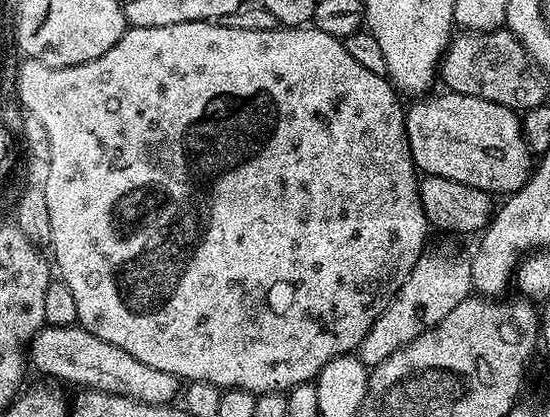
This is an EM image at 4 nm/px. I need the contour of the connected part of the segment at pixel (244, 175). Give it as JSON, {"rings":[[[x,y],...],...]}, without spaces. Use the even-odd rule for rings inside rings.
{"rings":[[[193,21],[192,23],[172,23],[172,27],[140,27],[139,29],[127,28],[121,39],[104,55],[92,59],[88,63],[80,63],[72,67],[60,67],[59,69],[41,69],[40,67],[28,67],[18,72],[18,98],[21,108],[35,117],[34,121],[44,131],[48,131],[48,147],[50,148],[50,162],[48,163],[48,175],[44,179],[42,189],[47,196],[48,214],[51,220],[51,241],[49,248],[54,249],[53,264],[60,272],[60,280],[72,291],[72,296],[78,308],[77,324],[82,328],[92,331],[104,343],[112,343],[120,347],[120,351],[128,351],[128,355],[136,355],[140,363],[148,363],[148,367],[156,367],[156,371],[168,371],[172,376],[183,382],[203,381],[212,383],[219,389],[243,389],[255,395],[264,393],[285,394],[292,387],[296,387],[305,381],[314,381],[326,364],[337,357],[353,354],[358,344],[368,335],[372,323],[380,319],[384,307],[404,287],[408,275],[416,267],[420,255],[427,248],[426,232],[428,226],[424,207],[420,203],[420,174],[414,167],[414,159],[408,135],[406,134],[406,109],[401,105],[399,94],[393,84],[386,77],[374,74],[352,59],[348,55],[345,44],[339,38],[328,35],[324,31],[313,27],[300,29],[287,29],[279,27],[272,31],[240,31],[228,27],[224,23],[213,21]],[[304,295],[304,323],[298,321],[298,313],[302,309],[292,307],[292,297]]]}

